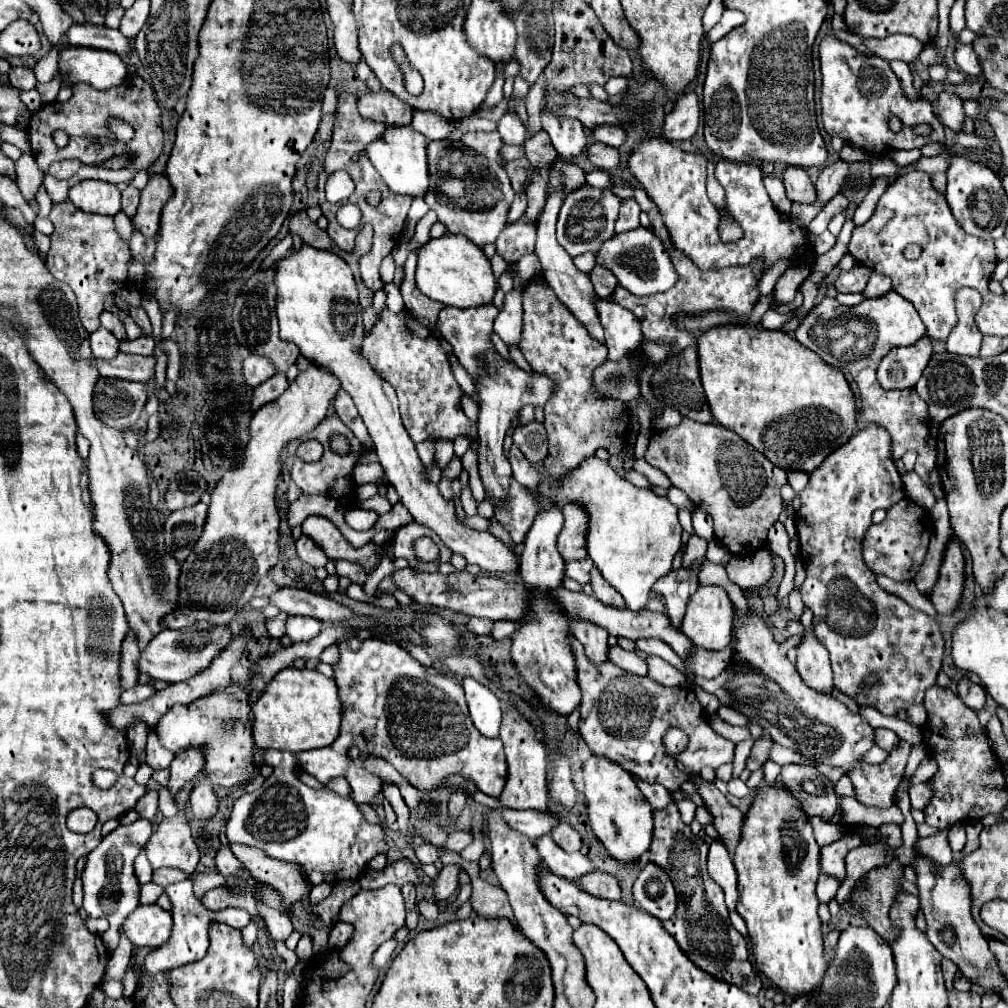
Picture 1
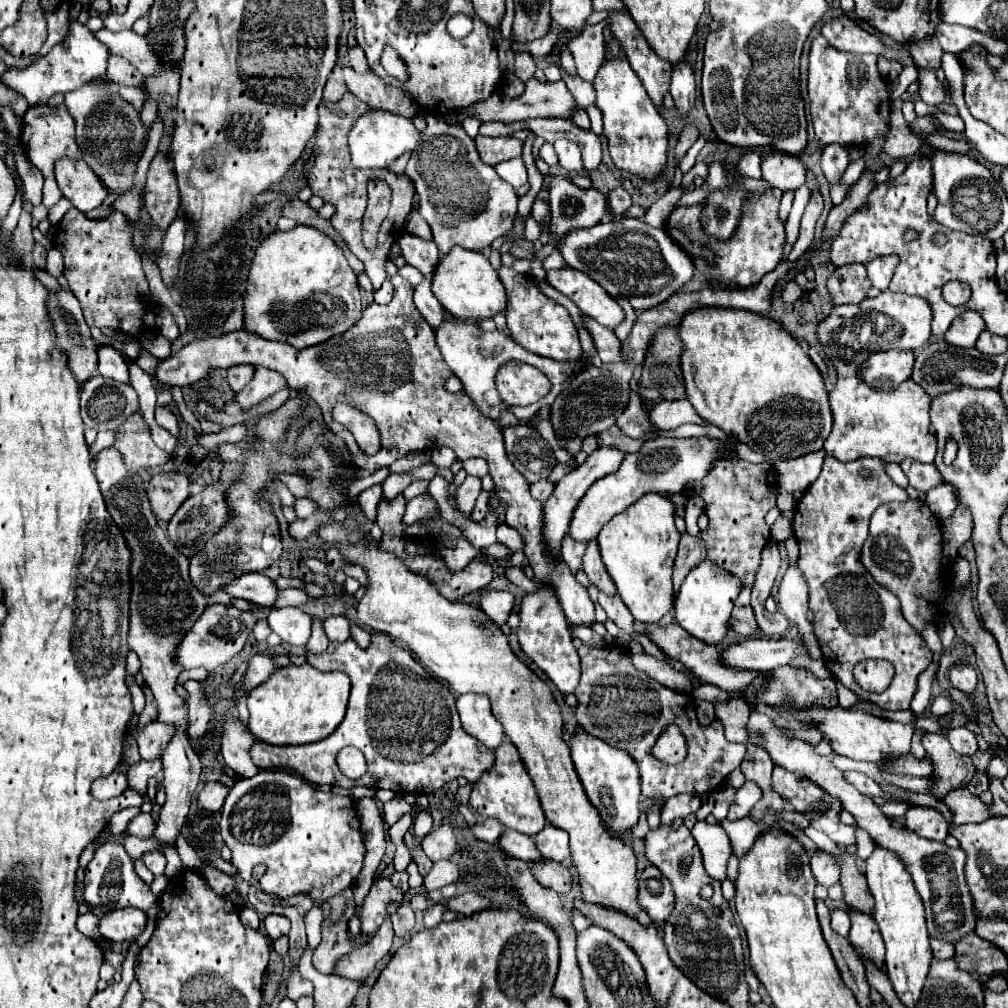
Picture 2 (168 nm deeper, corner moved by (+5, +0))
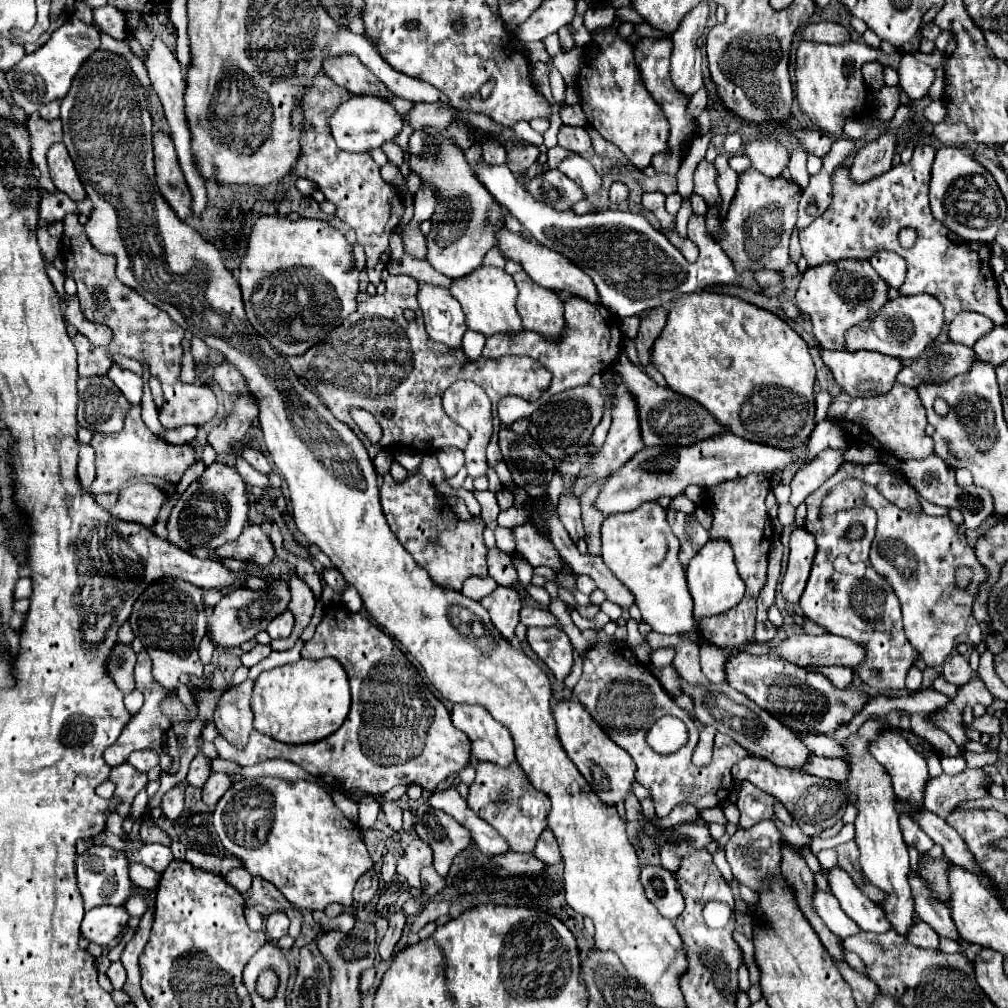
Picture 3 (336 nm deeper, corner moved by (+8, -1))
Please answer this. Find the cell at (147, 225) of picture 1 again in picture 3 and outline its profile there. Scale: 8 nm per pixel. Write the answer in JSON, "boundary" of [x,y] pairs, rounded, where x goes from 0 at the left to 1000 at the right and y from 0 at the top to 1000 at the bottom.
{"boundary":[[[156,129],[152,133],[152,145],[154,145],[154,169],[156,169],[156,183],[160,187],[160,192],[170,202],[170,206],[176,210],[180,218],[186,218],[189,208],[189,190],[184,183],[182,171],[178,167],[176,151],[172,147],[172,139],[168,133]]]}

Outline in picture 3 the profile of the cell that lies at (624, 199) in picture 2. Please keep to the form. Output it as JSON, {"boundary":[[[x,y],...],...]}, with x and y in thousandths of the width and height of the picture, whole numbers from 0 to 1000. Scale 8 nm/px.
{"boundary":[[[608,181],[604,194],[606,194],[606,200],[620,200],[624,194],[624,187],[618,181]]]}

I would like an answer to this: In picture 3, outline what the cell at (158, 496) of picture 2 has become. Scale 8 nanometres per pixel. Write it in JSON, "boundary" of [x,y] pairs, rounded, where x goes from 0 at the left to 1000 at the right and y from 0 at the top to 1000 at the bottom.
{"boundary":[[[132,478],[120,486],[114,502],[108,504],[108,510],[120,518],[134,518],[148,524],[154,520],[162,498],[164,490],[158,484],[144,478]]]}

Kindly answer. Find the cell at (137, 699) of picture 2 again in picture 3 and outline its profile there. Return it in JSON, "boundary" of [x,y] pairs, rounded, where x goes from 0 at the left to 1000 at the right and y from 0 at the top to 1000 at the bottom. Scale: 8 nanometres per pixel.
{"boundary":[[[116,635],[116,639],[112,641],[112,647],[108,649],[106,655],[106,667],[108,673],[114,677],[114,681],[120,687],[130,687],[134,683],[134,675],[132,675],[132,663],[134,663],[134,645],[130,639],[120,639]]]}

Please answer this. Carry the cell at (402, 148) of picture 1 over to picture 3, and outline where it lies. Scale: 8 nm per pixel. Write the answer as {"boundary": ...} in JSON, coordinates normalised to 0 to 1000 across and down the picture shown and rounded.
{"boundary":[[[348,93],[346,99],[342,99],[340,103],[334,105],[334,109],[330,109],[330,113],[326,115],[326,125],[328,125],[328,133],[334,141],[334,145],[338,149],[366,151],[370,147],[376,147],[380,141],[390,139],[398,131],[400,119],[384,99],[378,99],[376,95]]]}

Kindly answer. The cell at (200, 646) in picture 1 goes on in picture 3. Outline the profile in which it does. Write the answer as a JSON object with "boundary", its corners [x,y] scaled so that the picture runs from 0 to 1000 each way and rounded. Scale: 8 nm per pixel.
{"boundary":[[[275,573],[271,581],[263,585],[249,585],[249,583],[233,583],[225,591],[219,593],[219,597],[211,603],[211,609],[207,613],[207,633],[213,641],[229,643],[237,641],[249,633],[253,633],[255,627],[263,625],[265,619],[277,611],[277,607],[283,607],[287,603],[289,587],[285,583],[285,577],[281,573]]]}

